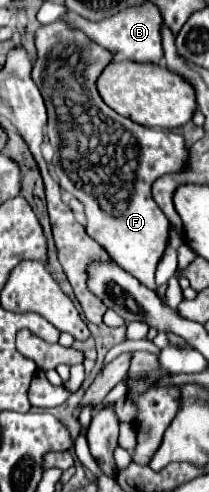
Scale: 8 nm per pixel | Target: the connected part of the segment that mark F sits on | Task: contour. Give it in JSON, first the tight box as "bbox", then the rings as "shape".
{"bbox":[32,21,188,289],"shape":[[[64,21],[42,25],[34,37],[36,43],[36,63],[32,69],[32,79],[38,85],[46,109],[48,109],[48,137],[54,147],[52,165],[58,175],[60,187],[70,191],[86,209],[86,233],[96,239],[114,261],[132,273],[142,285],[156,289],[154,273],[168,241],[170,221],[152,199],[152,183],[164,173],[172,173],[184,167],[188,149],[184,147],[182,135],[174,135],[162,129],[148,129],[134,121],[120,117],[106,109],[104,101],[96,93],[96,77],[102,73],[104,65],[112,61],[112,55],[90,41],[84,41],[80,31],[68,29]]]}

